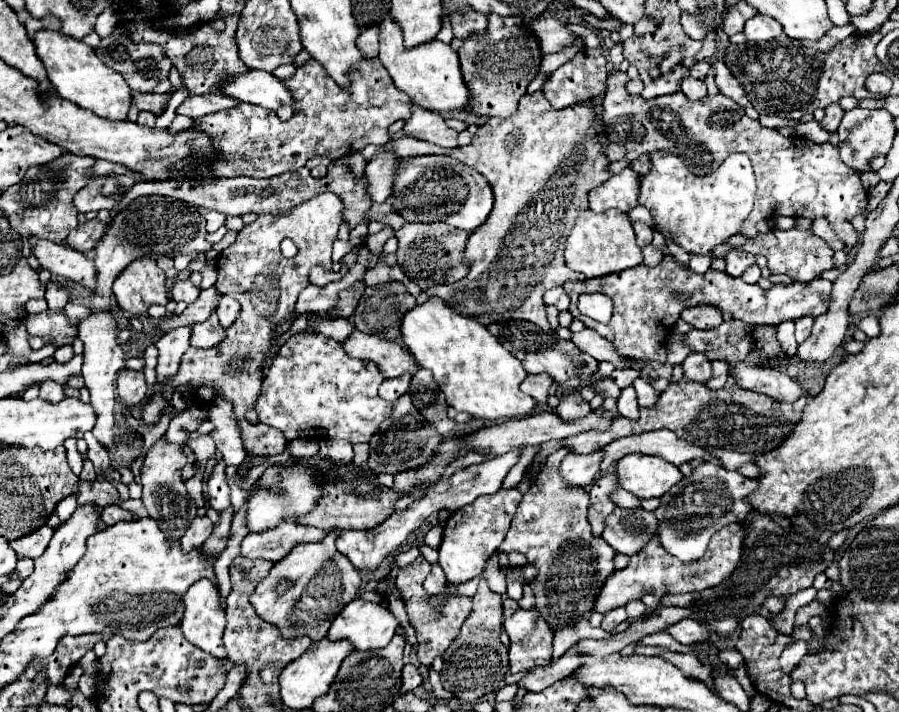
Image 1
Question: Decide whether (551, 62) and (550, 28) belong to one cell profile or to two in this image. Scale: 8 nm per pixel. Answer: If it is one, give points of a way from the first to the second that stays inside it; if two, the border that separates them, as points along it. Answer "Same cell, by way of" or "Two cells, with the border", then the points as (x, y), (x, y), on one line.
Two cells, with the border (543, 55), (558, 53), (562, 50), (568, 49), (569, 47), (572, 47), (573, 45), (575, 45), (577, 37)

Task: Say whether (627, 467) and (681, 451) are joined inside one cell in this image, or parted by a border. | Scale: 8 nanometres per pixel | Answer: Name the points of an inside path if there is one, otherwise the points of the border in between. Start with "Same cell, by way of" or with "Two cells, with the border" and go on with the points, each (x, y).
Two cells, with the border (616, 466), (618, 460), (621, 460), (628, 454), (640, 453), (662, 457), (678, 467)

